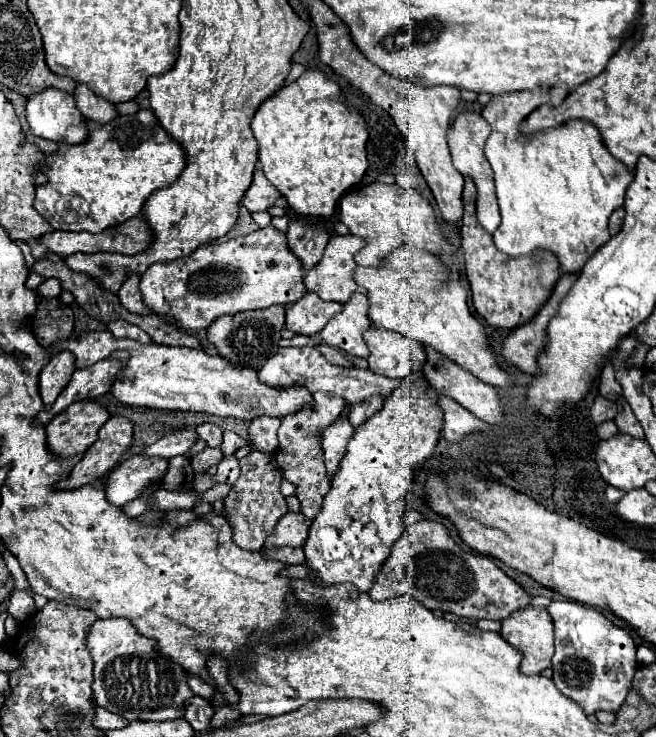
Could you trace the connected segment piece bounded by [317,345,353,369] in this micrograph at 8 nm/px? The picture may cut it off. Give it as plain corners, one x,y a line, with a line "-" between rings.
317,345
317,349
327,357
327,361
329,361
331,365
339,365
339,367
345,367
345,369
351,369
351,367
353,367
351,361
349,361
341,351
337,351
337,349
333,349
333,347
327,347
327,345

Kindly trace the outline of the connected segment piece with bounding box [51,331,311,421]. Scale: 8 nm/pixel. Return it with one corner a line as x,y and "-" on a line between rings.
109,331
85,333
81,339
67,339
51,347
51,355
69,349
77,357
77,367
95,365
101,359
107,359
117,349
127,349
131,353
129,365
119,373
117,381
111,387
111,393
123,403
167,409
167,411
203,411
219,417
239,417
253,421
255,417
285,417
297,413
301,407
311,405
311,391
303,387
275,389
259,381
255,369
241,365
231,365
221,355
209,355
201,349
187,347
165,347
157,343
137,343
133,339
115,339

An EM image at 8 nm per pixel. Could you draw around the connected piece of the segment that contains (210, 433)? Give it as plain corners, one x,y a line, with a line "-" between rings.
203,423
195,429
199,433
199,437
207,443
207,447
221,447
223,443
223,431
217,425
211,423

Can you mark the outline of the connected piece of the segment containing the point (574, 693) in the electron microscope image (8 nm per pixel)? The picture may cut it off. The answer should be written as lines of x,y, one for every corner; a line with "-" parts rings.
551,601
547,607
555,625
555,655
551,661
553,683
561,693
581,705
587,715
617,711
625,701
637,671
635,641
599,611
575,601

